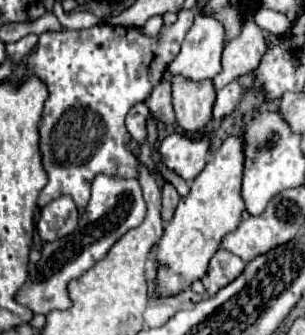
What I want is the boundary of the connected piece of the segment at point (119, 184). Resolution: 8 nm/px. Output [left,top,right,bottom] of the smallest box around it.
[18,175,146,315]

